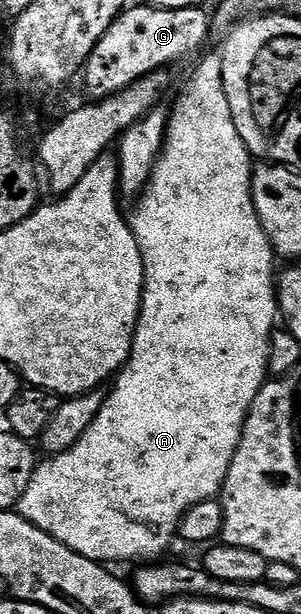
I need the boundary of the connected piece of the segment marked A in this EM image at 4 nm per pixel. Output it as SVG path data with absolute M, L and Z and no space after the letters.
M213 52L202 60L201 67L194 72L193 79L178 96L173 114L171 110L168 115L165 145L153 165L149 182L136 199L137 207L133 210L133 218L131 214L133 235L143 256L145 287L141 289L141 315L137 317L137 331L129 358L116 375L112 383L113 391L108 391L105 403L101 405L99 416L95 416L91 428L87 428L84 436L67 452L38 461L37 469L31 476L31 484L27 484L27 492L23 492L19 503L19 512L28 522L35 524L35 528L43 528L43 532L55 536L55 540L79 552L79 556L87 556L102 564L129 562L132 558L156 559L161 556L156 554L163 553L172 544L173 538L175 542L181 517L195 504L216 499L221 493L221 485L225 483L245 427L245 418L249 415L255 396L259 396L259 392L265 387L269 374L269 342L273 339L273 331L279 322L275 270L273 274L273 245L267 240L267 232L263 232L263 224L259 224L251 192L254 165L249 149L243 144L243 136L239 136L239 128L235 128L233 123L231 104L227 104L221 55Z

